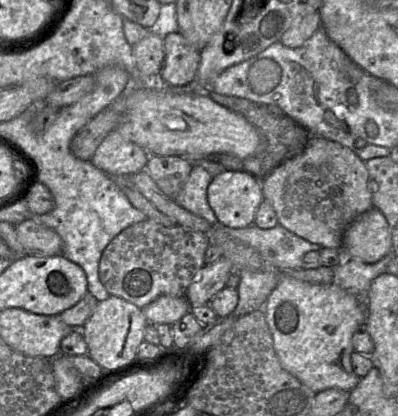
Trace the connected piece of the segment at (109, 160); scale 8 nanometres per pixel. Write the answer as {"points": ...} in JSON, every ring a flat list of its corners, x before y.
{"points":[[114,130,98,146,91,163,107,175,133,175,145,170,148,160,145,149]]}

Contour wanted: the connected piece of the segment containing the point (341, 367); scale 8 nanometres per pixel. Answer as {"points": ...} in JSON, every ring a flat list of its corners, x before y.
{"points":[[279,271,276,287,261,310,272,333,282,367,315,393,329,388,352,391,362,379,353,370,352,337,364,324,366,297,357,297,335,283,312,284]]}

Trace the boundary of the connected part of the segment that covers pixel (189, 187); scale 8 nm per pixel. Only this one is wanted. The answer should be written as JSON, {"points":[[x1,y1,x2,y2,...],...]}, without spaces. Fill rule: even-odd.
{"points":[[193,164,191,173,174,201,184,209,206,219,212,226,219,221,207,199,207,189,213,177,202,166]]}

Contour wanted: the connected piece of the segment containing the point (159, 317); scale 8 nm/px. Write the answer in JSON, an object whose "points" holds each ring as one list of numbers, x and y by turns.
{"points":[[161,295,141,310,149,324,172,325,190,312,190,305,185,297]]}

